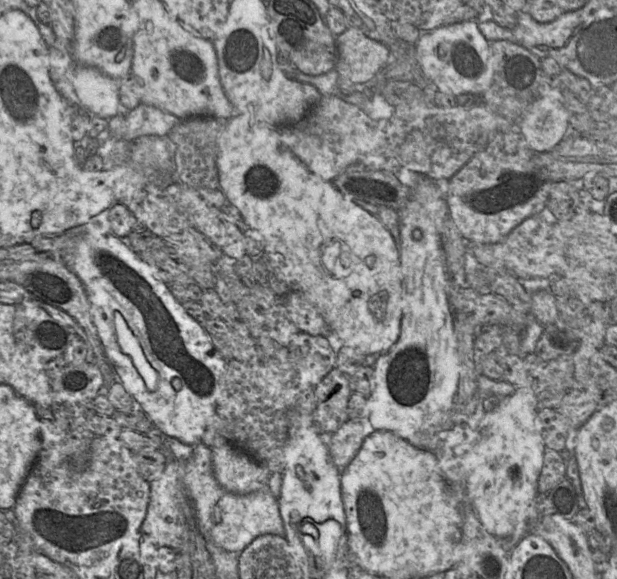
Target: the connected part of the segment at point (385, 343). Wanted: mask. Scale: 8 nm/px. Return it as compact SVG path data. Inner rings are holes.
M237 114L226 121L217 142L216 163L219 183L222 191L226 195L228 203L239 210L248 229L255 231L263 239L264 252L269 259L270 280L268 280L268 285L273 287L277 292L277 296L279 297L288 291L286 285L293 291L298 291L304 295L305 300L311 303L311 309L314 309L315 313L325 321L338 344L352 347L365 355L380 354L389 350L400 336L401 320L403 317L403 284L400 284L398 281L399 247L396 245L392 234L384 226L381 220L377 216L362 209L355 200L343 195L333 185L332 181L326 181L310 171L283 143L281 133L278 129L260 125L252 121L247 115Z

